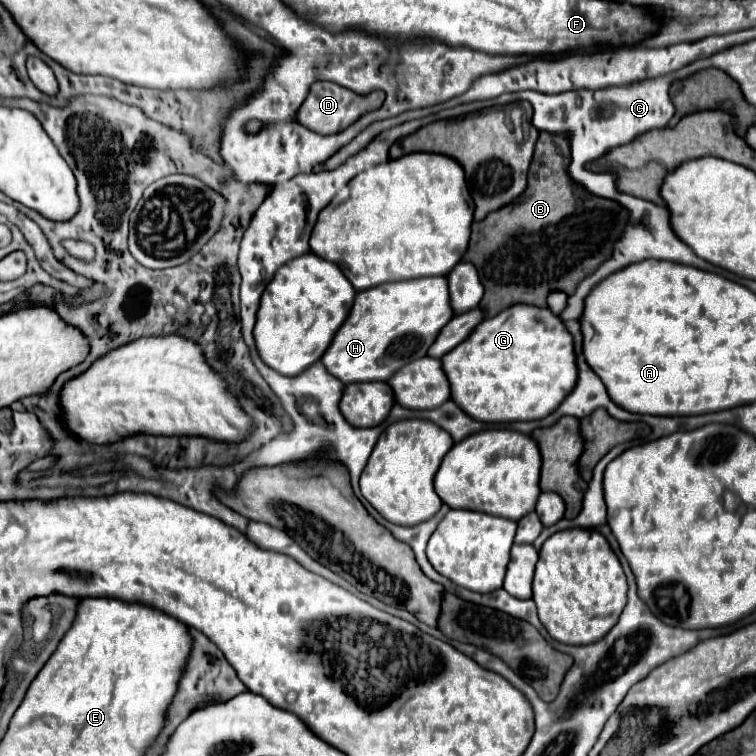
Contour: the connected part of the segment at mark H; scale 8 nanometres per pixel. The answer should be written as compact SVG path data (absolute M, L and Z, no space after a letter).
M429 276L429 278L413 278L413 280L401 280L401 282L387 282L369 290L361 290L355 296L355 304L351 308L349 318L339 328L339 332L333 338L333 344L327 348L321 362L325 368L339 378L343 384L353 382L373 382L383 380L387 382L399 368L409 364L411 360L423 358L443 326L455 316L451 308L449 298L449 284L443 276Z

